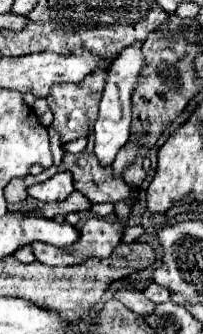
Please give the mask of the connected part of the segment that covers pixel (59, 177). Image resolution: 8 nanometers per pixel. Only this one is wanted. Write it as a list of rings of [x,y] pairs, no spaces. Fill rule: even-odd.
[[[58,172],[54,174],[54,178],[28,188],[28,194],[42,202],[62,202],[72,192],[74,192],[74,180],[70,172]]]

